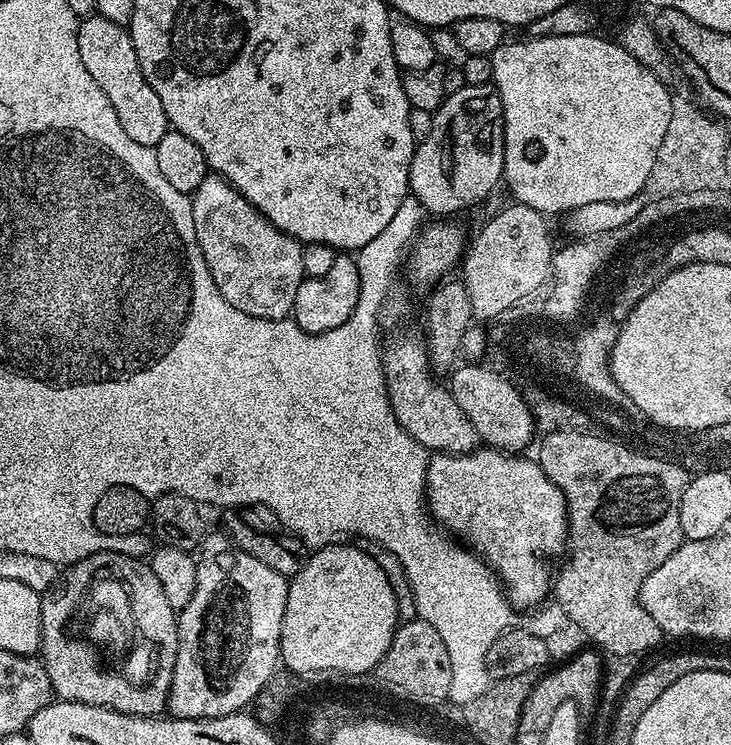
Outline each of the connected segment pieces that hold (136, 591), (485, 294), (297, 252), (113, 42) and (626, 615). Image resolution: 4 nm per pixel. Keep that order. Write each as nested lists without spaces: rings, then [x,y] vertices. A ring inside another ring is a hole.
[[[96,553],[88,558],[82,558],[81,561],[71,561],[61,571],[60,579],[41,595],[40,609],[42,610],[42,638],[39,655],[43,659],[46,674],[50,674],[50,682],[59,699],[82,702],[90,706],[102,706],[131,716],[159,717],[167,709],[170,682],[174,678],[174,662],[178,658],[178,626],[176,625],[178,612],[166,600],[165,591],[162,590],[162,585],[155,578],[154,570],[148,562],[116,553]]]
[[[512,202],[509,208],[504,208],[501,212],[496,212],[484,225],[480,228],[480,233],[476,237],[471,237],[470,243],[467,245],[466,251],[462,257],[462,269],[464,268],[464,276],[462,275],[462,283],[466,286],[466,290],[470,294],[470,306],[472,307],[472,315],[477,321],[488,320],[493,316],[494,318],[503,317],[502,308],[508,307],[508,304],[519,300],[521,296],[529,294],[533,290],[541,290],[545,287],[544,284],[548,280],[548,275],[552,272],[552,236],[548,233],[549,221],[538,210],[534,210],[530,206],[519,202]]]
[[[209,174],[191,198],[194,234],[222,298],[251,316],[285,319],[291,313],[298,286],[306,278],[305,245],[275,228],[223,176]]]
[[[89,14],[79,21],[76,37],[78,38],[78,54],[82,54],[82,66],[86,66],[90,78],[98,82],[102,94],[110,98],[110,106],[114,106],[114,114],[118,114],[118,123],[126,135],[138,146],[156,148],[158,142],[170,130],[166,109],[162,107],[158,93],[150,82],[146,82],[146,74],[142,74],[142,66],[138,66],[138,54],[134,54],[132,33],[123,24],[115,24],[106,18]]]
[[[570,430],[566,435],[551,435],[549,437],[543,438],[539,441],[540,443],[540,456],[538,455],[538,462],[542,466],[542,470],[546,474],[546,478],[550,478],[550,482],[554,482],[558,486],[558,490],[562,495],[564,495],[564,500],[568,503],[568,527],[566,529],[566,540],[567,543],[572,543],[572,553],[568,556],[568,569],[565,570],[564,573],[561,574],[560,577],[555,577],[554,580],[554,600],[555,603],[560,605],[561,610],[563,610],[565,617],[569,621],[572,620],[577,624],[578,627],[581,628],[582,631],[585,632],[586,635],[589,636],[590,639],[593,640],[595,647],[597,649],[606,651],[612,655],[612,658],[618,658],[614,656],[636,656],[639,652],[648,652],[651,648],[656,648],[660,644],[660,639],[665,639],[666,634],[663,630],[658,626],[658,622],[654,622],[654,618],[650,618],[650,614],[646,614],[646,610],[642,606],[642,602],[640,601],[640,587],[642,586],[642,582],[644,579],[650,575],[654,570],[658,570],[658,566],[662,566],[662,562],[666,562],[666,558],[670,558],[670,554],[674,554],[674,550],[678,550],[682,541],[684,540],[684,535],[682,534],[682,526],[680,525],[680,519],[678,518],[678,506],[680,505],[680,499],[682,498],[682,494],[684,493],[684,487],[687,486],[690,476],[689,473],[684,472],[679,468],[678,465],[669,466],[668,464],[656,463],[655,460],[646,460],[639,459],[635,455],[629,455],[628,451],[625,451],[624,448],[616,447],[616,444],[603,443],[598,439],[592,439],[592,437],[581,436],[577,430]]]

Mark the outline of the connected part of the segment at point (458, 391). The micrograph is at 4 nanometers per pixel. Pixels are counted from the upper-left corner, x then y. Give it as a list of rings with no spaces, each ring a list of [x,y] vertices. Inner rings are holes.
[[[476,362],[462,364],[451,373],[452,397],[454,402],[458,402],[458,406],[462,406],[462,414],[470,418],[470,426],[474,426],[477,437],[485,445],[509,454],[524,450],[532,436],[537,435],[536,420],[528,408],[525,393],[520,393],[511,384],[513,381],[503,373],[496,373],[492,368],[483,367]]]

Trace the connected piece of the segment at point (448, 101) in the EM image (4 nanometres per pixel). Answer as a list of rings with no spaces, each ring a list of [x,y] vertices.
[[[493,83],[483,84],[482,86],[470,86],[465,84],[462,90],[458,90],[458,94],[450,94],[445,96],[444,103],[436,109],[432,125],[430,126],[430,134],[426,134],[424,140],[419,141],[416,146],[416,152],[412,155],[410,162],[410,178],[408,186],[411,195],[416,197],[416,201],[424,208],[425,213],[444,212],[440,214],[452,214],[448,212],[464,212],[467,208],[472,208],[475,204],[480,204],[496,187],[501,187],[502,177],[504,175],[504,115],[502,114],[502,98],[498,94],[496,85]]]

